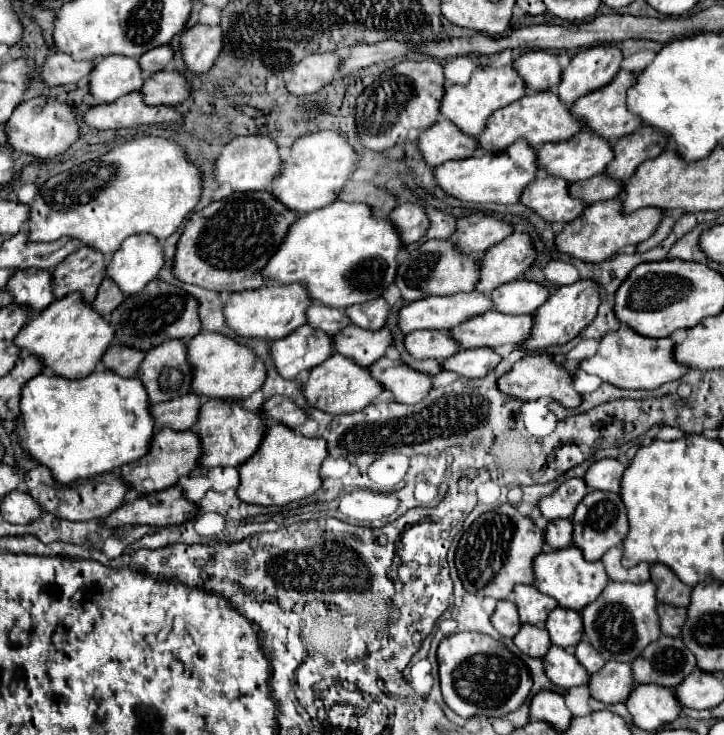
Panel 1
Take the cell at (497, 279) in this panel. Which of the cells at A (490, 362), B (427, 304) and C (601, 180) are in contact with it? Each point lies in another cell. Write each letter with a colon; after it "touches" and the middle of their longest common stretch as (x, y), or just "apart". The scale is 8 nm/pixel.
A: apart
B: touches (481, 291)
C: apart

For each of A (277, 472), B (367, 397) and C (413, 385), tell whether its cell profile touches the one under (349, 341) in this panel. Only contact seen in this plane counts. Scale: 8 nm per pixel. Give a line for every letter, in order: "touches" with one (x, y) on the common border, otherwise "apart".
A: apart
B: touches (351, 359)
C: touches (377, 361)

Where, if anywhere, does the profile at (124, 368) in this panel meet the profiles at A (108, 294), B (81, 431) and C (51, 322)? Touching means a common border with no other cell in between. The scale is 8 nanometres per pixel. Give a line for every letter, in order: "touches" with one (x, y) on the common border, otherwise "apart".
A: apart
B: touches (118, 373)
C: touches (106, 351)

